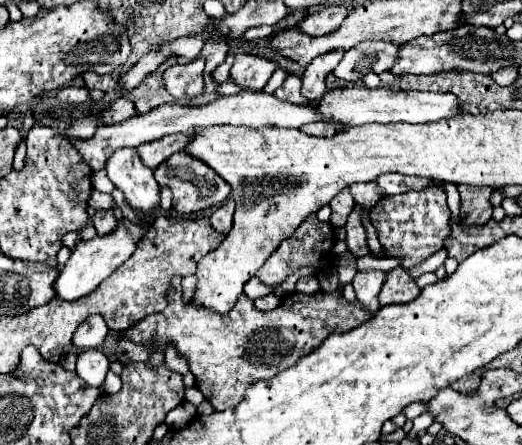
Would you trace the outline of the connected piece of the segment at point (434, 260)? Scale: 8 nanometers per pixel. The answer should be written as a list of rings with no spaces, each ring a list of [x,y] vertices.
[[[440,249],[438,253],[434,253],[432,257],[428,257],[424,263],[420,263],[420,265],[416,265],[416,267],[412,267],[408,273],[416,279],[416,277],[420,277],[422,273],[426,273],[426,271],[436,271],[442,263],[444,263],[444,259],[448,257],[448,251],[446,249]]]

